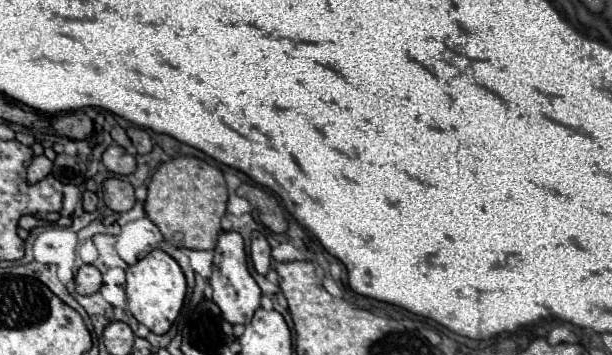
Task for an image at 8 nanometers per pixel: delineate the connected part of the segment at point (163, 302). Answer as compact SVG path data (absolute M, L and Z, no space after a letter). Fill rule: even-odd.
M157 248L127 268L125 292L127 292L127 308L137 318L137 322L145 324L155 334L165 334L183 308L187 282L179 264L167 252Z

